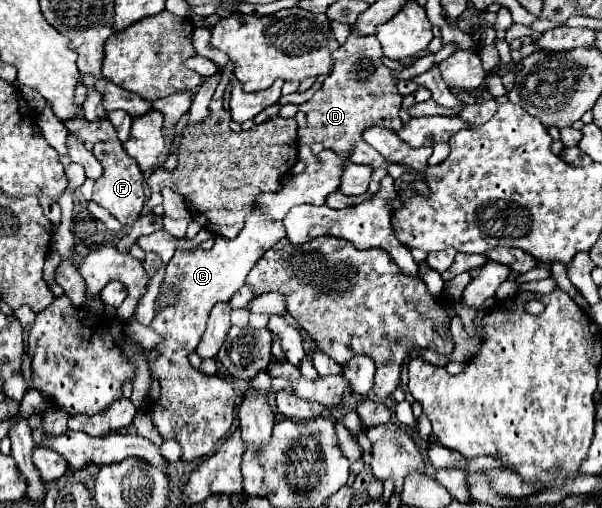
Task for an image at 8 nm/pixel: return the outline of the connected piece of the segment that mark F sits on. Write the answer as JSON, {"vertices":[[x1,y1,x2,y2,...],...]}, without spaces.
{"vertices":[[78,113,78,117,72,117,70,121,64,121,64,125,74,135,90,139,90,143,94,145,92,153,104,167,102,177,94,185,92,201,96,201,100,207,108,209,122,225,124,223,134,223,140,217,144,201,146,201,146,195,144,195,144,175,142,175,138,163,126,155,126,151,122,147,122,143,118,141,118,135,114,133,110,121,106,119,106,121,90,123,90,121,86,121,86,117,82,113]]}

